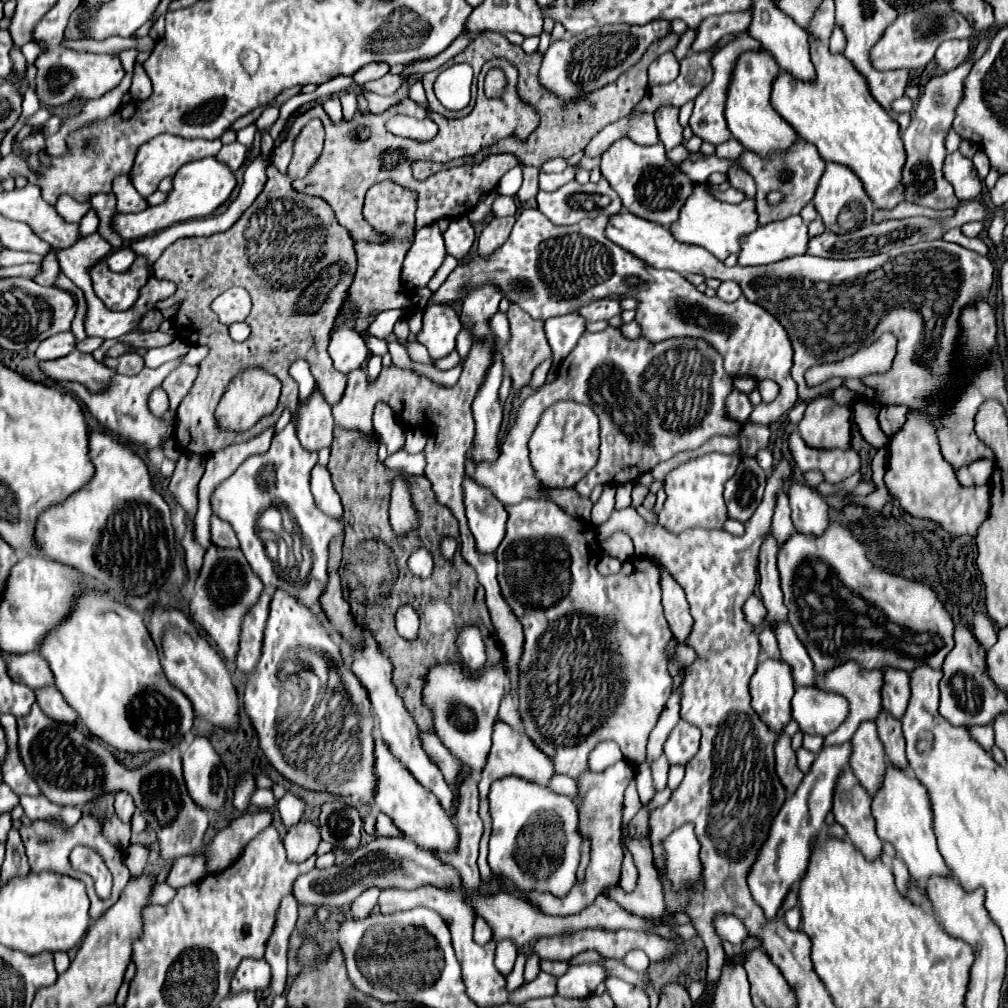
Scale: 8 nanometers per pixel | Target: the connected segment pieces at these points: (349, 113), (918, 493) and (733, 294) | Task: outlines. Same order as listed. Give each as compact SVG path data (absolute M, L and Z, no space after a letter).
M342 93L342 95L340 95L340 103L342 103L344 119L346 119L346 121L352 121L354 113L358 111L358 107L356 107L356 93Z
M914 411L902 431L890 441L888 471L884 475L886 489L900 501L912 517L930 519L952 535L976 535L990 511L990 487L960 487L952 465L942 457L934 425Z
M726 281L726 283L722 283L722 285L718 287L716 295L718 295L722 301L736 301L736 299L742 295L742 291L740 291L738 283L734 283L734 281Z

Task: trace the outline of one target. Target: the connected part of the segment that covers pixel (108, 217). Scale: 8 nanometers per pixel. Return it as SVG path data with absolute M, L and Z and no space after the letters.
M112 193L108 195L94 195L90 199L90 205L92 209L96 211L98 219L100 219L100 225L98 225L98 233L114 247L114 249L120 249L124 245L122 237L116 233L114 229L114 217L116 217L116 197Z

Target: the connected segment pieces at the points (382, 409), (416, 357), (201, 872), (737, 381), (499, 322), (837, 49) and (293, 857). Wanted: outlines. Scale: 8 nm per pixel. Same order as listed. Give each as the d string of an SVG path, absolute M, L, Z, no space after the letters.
M376 403L376 413L374 413L374 431L380 435L382 443L388 445L388 453L396 453L402 449L406 433L400 421L396 419L394 411L386 403Z
M404 341L402 343L404 347L406 347L406 351L408 351L408 357L412 359L412 361L416 361L416 363L432 363L432 357L428 355L428 351L426 351L426 347L424 345L420 345L418 341Z
M204 853L196 855L196 857L180 857L172 863L172 869L168 873L168 883L170 887L178 889L190 883L200 881L206 875L206 867L204 867Z
M740 376L733 379L733 387L749 395L758 386L757 380L748 376Z
M498 311L492 319L488 319L490 323L488 323L488 327L492 327L492 333L494 335L498 335L498 339L504 343L504 341L508 341L508 337L510 337L510 327L508 327L508 319L506 319L506 315L502 313L502 311Z
M836 25L834 31L832 31L832 37L830 37L830 49L834 53L842 53L844 47L846 47L846 43L844 43L844 31L840 31L840 27Z
M300 821L292 829L288 829L284 837L284 847L290 855L290 861L304 861L316 853L320 845L320 829L312 823Z

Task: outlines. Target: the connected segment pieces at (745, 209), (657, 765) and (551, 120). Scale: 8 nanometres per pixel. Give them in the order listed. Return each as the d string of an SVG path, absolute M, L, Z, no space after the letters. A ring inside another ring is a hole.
M696 183L694 193L688 197L680 211L680 219L672 223L670 233L680 241L680 243L690 243L690 245L700 245L706 251L710 251L716 259L724 261L728 255L740 251L740 241L742 237L750 235L758 227L758 215L754 209L752 199L744 199L738 205L722 203L714 197L710 197L704 191L704 185Z
M662 755L660 759L656 759L652 765L650 765L650 770L653 778L653 783L656 792L662 791L666 787L666 773L668 773L668 761L666 757Z
M480 33L468 45L468 49L462 55L458 55L454 61L451 60L439 69L426 73L424 75L424 89L426 89L426 97L430 101L432 111L436 111L436 113L452 113L452 111L448 111L436 99L434 89L432 89L432 85L434 85L434 81L436 81L436 77L438 77L440 72L458 61L458 63L472 65L474 73L480 73L484 61L488 61L492 57L504 57L504 59L508 59L520 71L520 79L518 79L518 93L520 93L520 97L524 101L528 101L530 105L534 105L538 109L538 113L540 113L540 127L528 137L528 141L522 143L518 139L502 139L496 145L492 145L488 149L488 153L512 153L512 155L516 155L520 159L522 165L542 167L542 163L548 161L548 159L554 159L554 157L568 159L568 157L572 157L574 153L582 151L590 143L590 139L594 135L598 135L606 125L610 125L610 123L626 117L632 111L632 107L644 97L644 93L648 89L648 65L654 59L658 59L662 53L670 51L676 45L676 41L678 41L678 35L666 35L666 37L658 39L656 43L652 43L652 47L648 47L648 51L642 55L642 59L634 67L630 67L624 75L620 75L618 81L608 83L602 89L596 89L596 91L592 91L588 95L580 95L580 99L576 99L576 101L564 101L558 95L552 95L552 91L548 91L546 87L542 87L540 81L538 81L538 69L542 65L542 53L540 51L526 53L520 45L508 43L508 39L504 35L498 35L498 33ZM638 89L640 89L640 95L638 95Z

